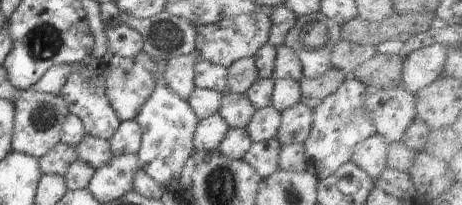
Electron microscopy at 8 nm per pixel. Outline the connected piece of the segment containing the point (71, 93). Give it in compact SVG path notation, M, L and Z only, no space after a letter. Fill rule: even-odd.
M90 53L81 62L71 64L72 71L59 95L66 101L69 113L76 115L82 121L86 134L109 140L116 133L121 121L106 99L104 60L105 58L96 59Z

